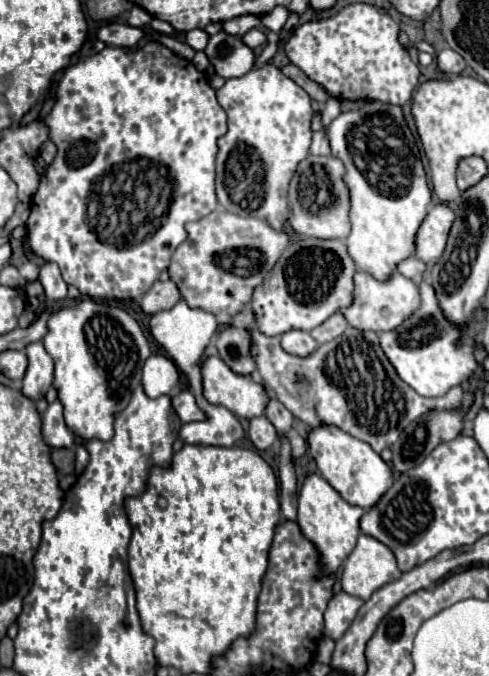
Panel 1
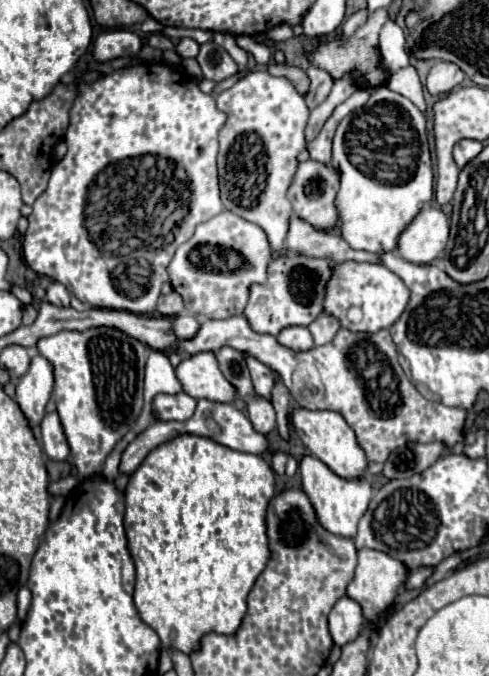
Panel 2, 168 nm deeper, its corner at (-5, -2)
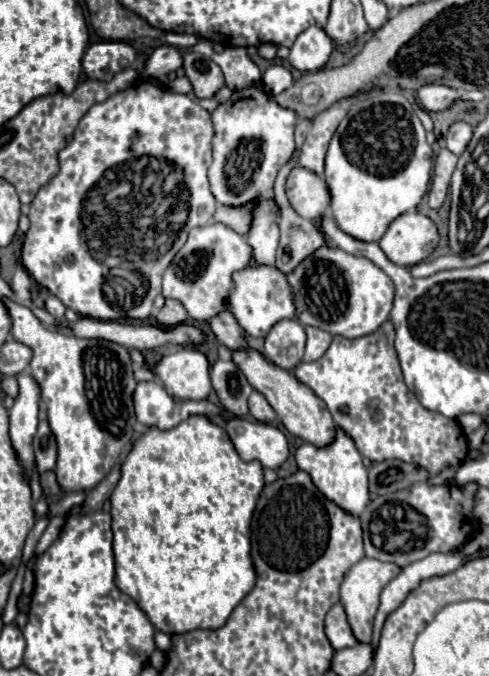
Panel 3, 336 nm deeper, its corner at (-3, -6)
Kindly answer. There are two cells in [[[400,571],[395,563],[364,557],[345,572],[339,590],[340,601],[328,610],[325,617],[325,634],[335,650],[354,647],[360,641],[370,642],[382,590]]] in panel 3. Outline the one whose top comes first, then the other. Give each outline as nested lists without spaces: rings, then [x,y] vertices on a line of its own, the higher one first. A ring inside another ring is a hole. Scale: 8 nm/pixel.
[[[364,557],[353,565],[341,580],[339,596],[346,611],[348,623],[358,642],[370,642],[373,634],[374,617],[380,605],[380,596],[384,587],[400,574],[401,568],[395,563],[379,561],[379,559]]]
[[[336,603],[325,617],[325,634],[335,650],[354,647],[357,643],[342,603]]]

